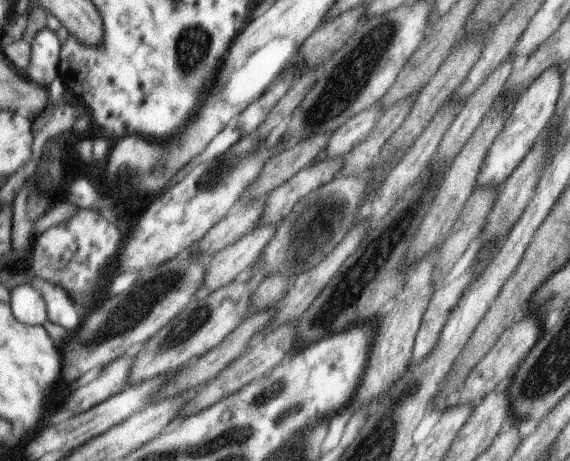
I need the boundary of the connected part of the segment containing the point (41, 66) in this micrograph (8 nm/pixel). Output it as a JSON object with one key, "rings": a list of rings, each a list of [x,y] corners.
{"rings":[[[46,26],[34,35],[30,45],[32,61],[23,74],[48,89],[56,81],[56,77],[62,77],[62,41],[56,31]]]}

